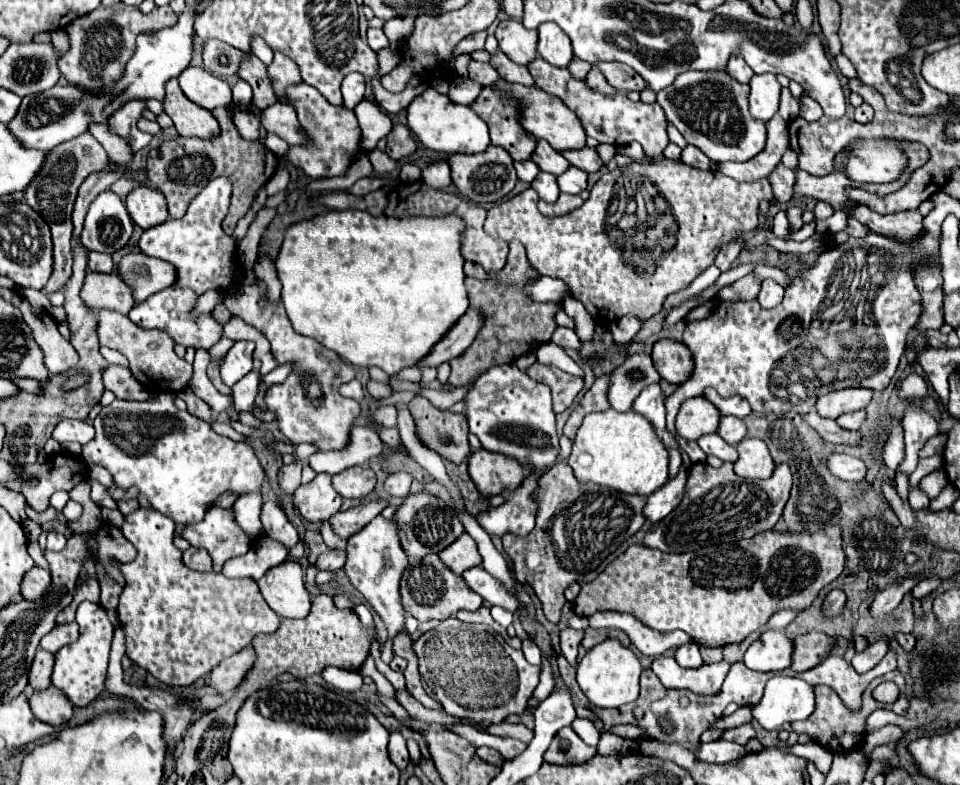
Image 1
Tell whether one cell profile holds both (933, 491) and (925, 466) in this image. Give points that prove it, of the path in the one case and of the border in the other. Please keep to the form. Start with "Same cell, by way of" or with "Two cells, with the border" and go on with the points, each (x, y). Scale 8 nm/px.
Two cells, with the border (918, 486), (923, 477), (926, 477), (927, 475), (929, 475), (929, 473), (933, 473), (933, 471), (938, 471), (939, 469), (943, 468)

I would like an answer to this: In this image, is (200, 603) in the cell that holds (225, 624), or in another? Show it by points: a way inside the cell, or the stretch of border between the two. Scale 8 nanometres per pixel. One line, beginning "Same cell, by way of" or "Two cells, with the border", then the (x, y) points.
Same cell, by way of (209, 609)

